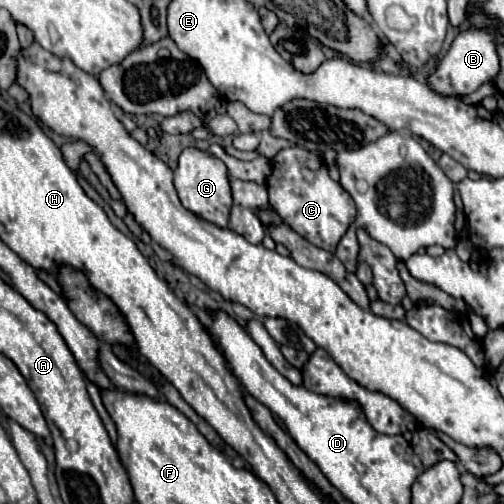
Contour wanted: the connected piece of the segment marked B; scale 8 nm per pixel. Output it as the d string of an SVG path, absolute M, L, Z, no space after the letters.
M470 28L460 32L452 42L448 54L442 58L438 70L430 76L430 86L442 96L464 96L478 90L484 82L492 80L500 70L500 60L494 46L494 30Z

